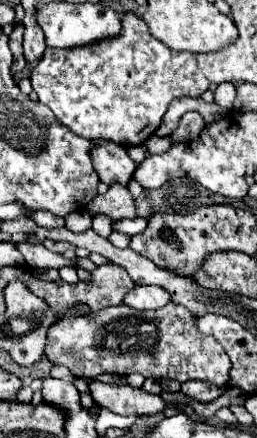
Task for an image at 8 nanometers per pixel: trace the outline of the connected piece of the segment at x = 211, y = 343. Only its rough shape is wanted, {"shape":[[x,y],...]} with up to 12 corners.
{"shape":[[116,305],[48,329],[84,379],[140,373],[226,387],[230,359],[186,307]]}

